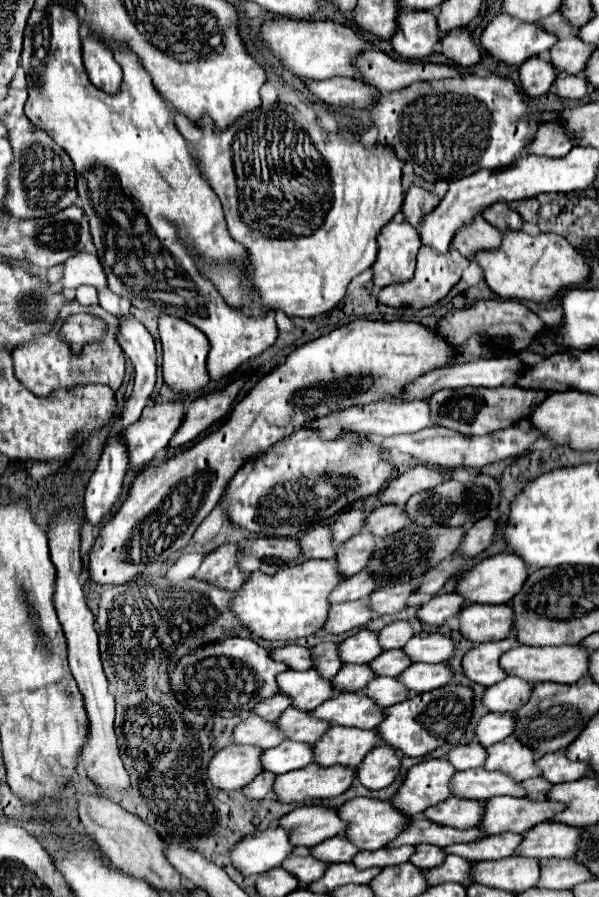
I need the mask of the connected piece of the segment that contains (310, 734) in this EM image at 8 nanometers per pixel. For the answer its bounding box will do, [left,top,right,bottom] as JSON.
[277,706,331,744]

